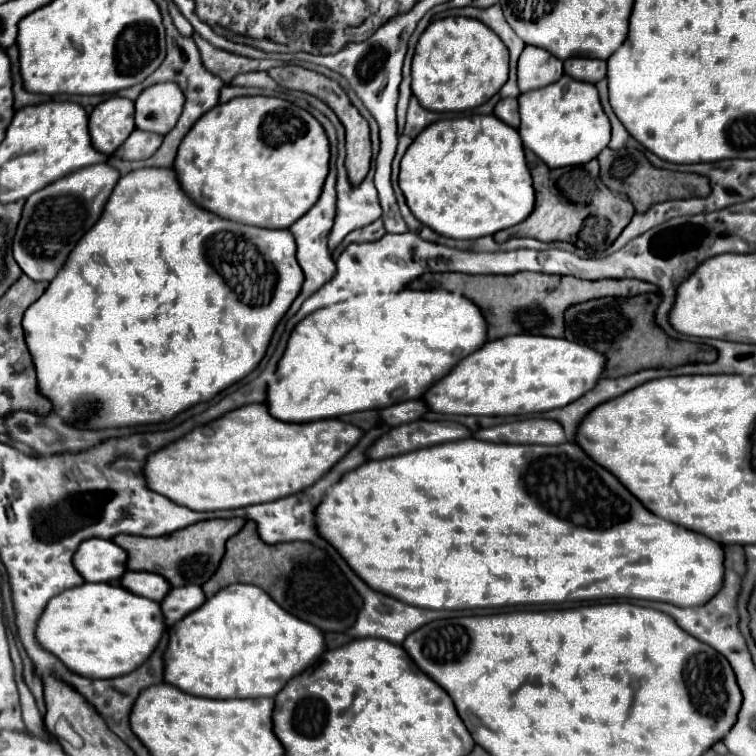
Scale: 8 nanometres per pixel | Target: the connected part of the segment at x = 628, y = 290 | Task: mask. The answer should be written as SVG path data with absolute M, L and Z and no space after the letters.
M425 273L417 281L409 285L411 289L447 289L457 291L477 303L489 323L487 337L507 337L507 333L535 333L545 337L563 337L565 329L565 317L563 313L569 309L569 305L583 303L587 299L599 299L599 297L635 297L643 293L657 291L655 285L639 279L601 279L601 281L585 281L575 277L563 277L563 275L547 275L547 273L515 273L515 275L463 275L463 273Z

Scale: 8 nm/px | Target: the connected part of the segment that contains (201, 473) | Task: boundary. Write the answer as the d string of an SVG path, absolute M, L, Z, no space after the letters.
M253 403L229 411L227 415L201 425L181 437L179 441L151 453L145 463L145 477L149 489L167 495L179 505L187 505L197 511L217 511L217 509L237 509L257 503L269 503L283 499L291 493L299 493L319 481L357 441L363 431L341 419L321 419L309 423L285 423L269 415L265 403Z

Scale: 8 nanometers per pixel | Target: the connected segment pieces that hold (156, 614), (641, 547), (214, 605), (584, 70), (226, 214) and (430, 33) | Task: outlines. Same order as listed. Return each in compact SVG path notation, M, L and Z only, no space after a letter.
M83 583L47 603L37 623L37 641L83 677L115 679L143 665L165 631L167 625L163 625L163 611L157 601L129 593L115 583Z
M463 439L463 441L455 441L455 443L443 443L443 445L435 445L435 447L427 447L427 449L417 449L411 453L403 453L397 457L389 457L389 459L369 460L363 463L361 467L345 473L341 477L339 483L335 483L323 497L321 505L315 511L317 515L317 529L319 533L345 557L345 561L351 565L351 569L375 591L387 593L403 603L411 603L411 605L419 605L425 609L477 609L477 607L507 607L507 605L537 605L537 603L563 603L563 601L585 601L585 599L601 599L601 597L635 597L635 599L649 599L649 601L665 601L671 605L679 605L679 607L687 607L687 605L703 605L703 601L709 601L717 591L719 585L723 585L723 573L725 573L725 551L723 545L719 545L717 541L707 539L701 533L695 533L691 529L685 529L677 523L665 521L657 515L653 515L649 509L643 507L643 503L625 489L625 485L613 475L609 473L605 467L601 467L599 463L591 461L591 457L577 445L577 443L563 443L557 447L545 447L545 445L519 445L511 443L485 443L479 439Z
M235 583L169 629L165 681L189 695L209 699L275 697L295 673L315 665L325 651L327 643L319 627L291 617L261 587Z
M571 57L565 63L565 73L587 83L597 83L607 73L607 61L599 59L585 59L585 57Z
M235 97L205 113L181 141L173 169L187 197L223 219L287 229L303 217L319 199L329 171L329 141L319 121L305 109L277 97Z
M447 17L433 21L417 41L411 63L411 91L419 105L437 113L463 113L487 103L507 81L509 51L481 21Z

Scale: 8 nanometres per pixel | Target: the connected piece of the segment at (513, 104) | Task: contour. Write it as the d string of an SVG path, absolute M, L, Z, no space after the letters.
M501 99L497 105L495 105L495 111L493 111L495 117L499 117L503 123L511 125L511 127L519 127L519 111L517 111L517 99Z

